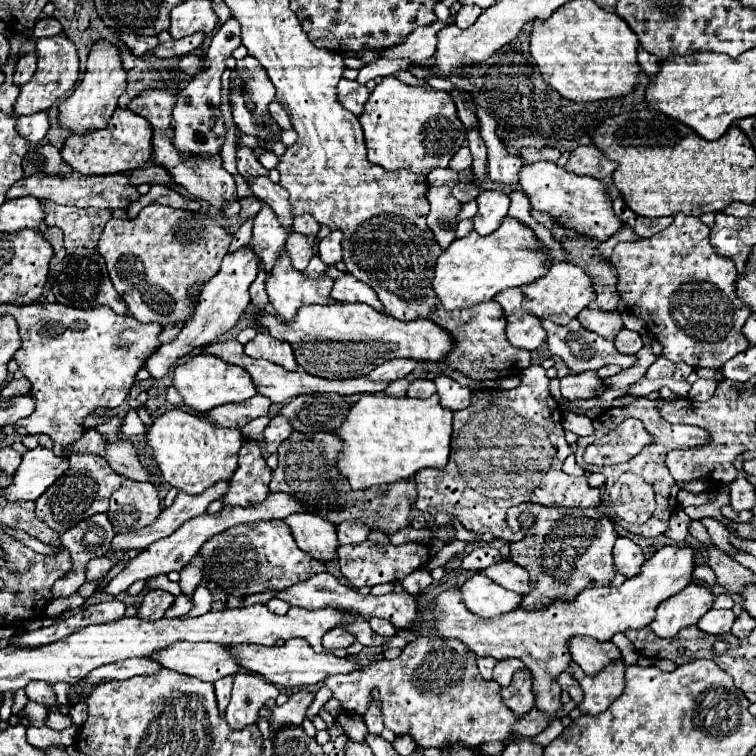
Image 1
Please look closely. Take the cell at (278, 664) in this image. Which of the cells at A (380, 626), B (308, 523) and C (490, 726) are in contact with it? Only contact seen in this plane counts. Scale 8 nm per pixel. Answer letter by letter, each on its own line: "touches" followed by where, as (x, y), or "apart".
A: apart
B: apart
C: touches (340, 673)

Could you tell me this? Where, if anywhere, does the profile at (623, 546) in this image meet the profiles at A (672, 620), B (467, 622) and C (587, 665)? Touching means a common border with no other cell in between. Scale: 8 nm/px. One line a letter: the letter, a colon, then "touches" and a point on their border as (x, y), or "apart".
A: apart
B: touches (640, 571)
C: apart

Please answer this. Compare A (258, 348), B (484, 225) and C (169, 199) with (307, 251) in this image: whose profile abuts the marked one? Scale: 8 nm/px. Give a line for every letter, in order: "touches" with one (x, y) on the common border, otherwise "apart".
A: apart
B: apart
C: apart

